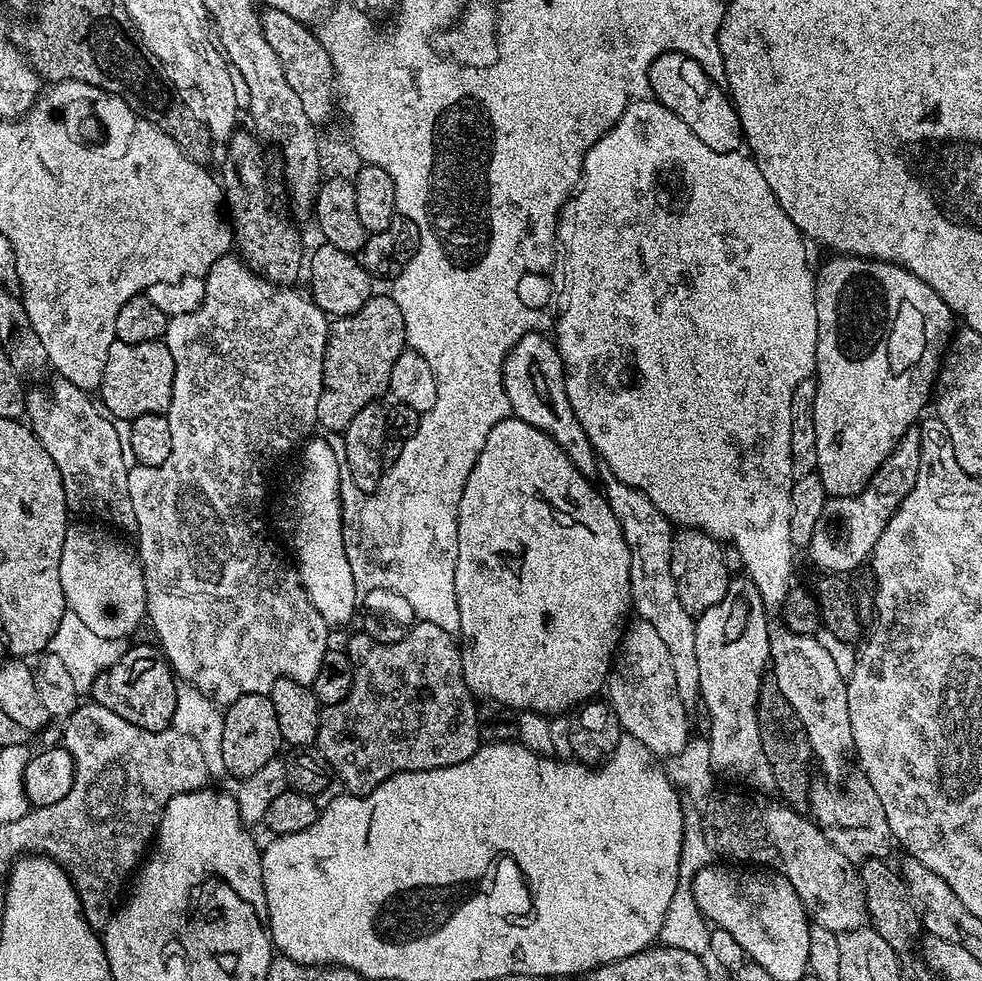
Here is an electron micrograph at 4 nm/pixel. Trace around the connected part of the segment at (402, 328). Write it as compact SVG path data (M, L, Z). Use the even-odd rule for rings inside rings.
M373 295L361 306L353 316L341 316L331 325L328 333L328 345L324 355L324 389L322 398L318 398L319 427L329 428L336 434L343 433L350 426L350 418L362 410L362 406L379 401L380 395L388 392L390 370L394 370L394 362L406 351L406 326L402 318L402 310L393 302L391 295Z

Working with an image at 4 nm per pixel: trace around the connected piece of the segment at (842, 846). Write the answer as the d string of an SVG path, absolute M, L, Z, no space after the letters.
M856 774L845 792L810 791L808 803L811 819L849 862L884 860L887 852L894 848L892 831L886 822L886 810L882 810L882 802L878 794L874 794L874 786L870 786L864 775Z

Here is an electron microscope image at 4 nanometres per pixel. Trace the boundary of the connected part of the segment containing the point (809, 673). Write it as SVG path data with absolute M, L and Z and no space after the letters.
M783 622L769 623L770 672L773 672L777 690L786 696L795 714L801 719L808 735L811 755L824 767L830 779L836 780L844 772L844 759L853 751L852 731L850 730L850 710L848 709L848 686L846 679L838 672L835 660L816 636L794 634Z

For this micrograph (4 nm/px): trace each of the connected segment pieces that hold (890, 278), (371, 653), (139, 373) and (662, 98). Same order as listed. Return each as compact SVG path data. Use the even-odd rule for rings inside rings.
M836 254L833 260L825 262L815 273L816 305L818 306L818 346L816 347L816 397L812 400L810 411L814 422L814 434L818 438L818 466L819 475L825 493L833 496L857 496L867 484L872 481L872 475L886 462L892 449L907 432L921 419L925 411L924 403L929 403L934 392L934 385L940 371L942 357L953 335L952 320L954 313L942 302L942 298L930 286L926 286L920 278L906 268L899 268L897 264L887 264L881 260L862 260L858 256Z
M438 626L416 628L404 633L404 637L393 644L383 644L374 642L368 633L360 630L348 640L347 651L354 657L354 667L352 670L352 689L350 694L342 702L329 704L321 707L320 729L316 735L315 747L320 748L319 755L326 761L327 767L345 784L347 791L353 796L363 796L365 792L372 792L379 784L396 772L417 772L418 770L434 770L435 768L449 768L458 762L466 762L474 753L480 749L482 719L476 713L477 701L474 699L471 688L466 686L464 677L464 657L461 645L453 633L446 630L438 630Z
M145 338L136 344L123 344L121 340L116 340L110 346L104 380L99 386L98 395L104 399L103 407L117 421L131 422L139 416L164 414L168 411L172 401L176 367L168 345L159 339L152 339L156 338Z
M673 52L666 58L658 57L648 69L648 85L652 91L652 99L666 110L678 114L678 118L682 118L682 122L690 126L698 142L710 146L710 150L718 154L741 151L745 138L736 107L732 105L727 91L706 75L697 60L681 52ZM684 72L688 75L685 84Z

